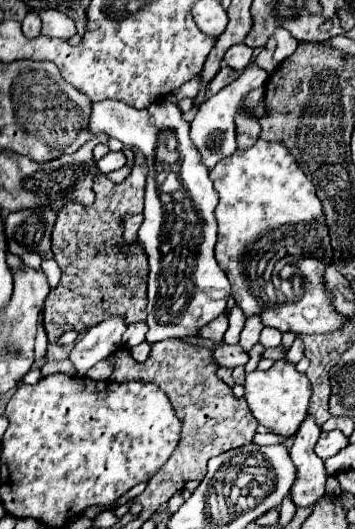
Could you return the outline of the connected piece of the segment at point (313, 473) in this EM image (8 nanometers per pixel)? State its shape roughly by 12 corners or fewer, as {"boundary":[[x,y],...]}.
{"boundary":[[307,417],[289,451],[297,465],[291,499],[309,507],[325,495],[325,467],[313,447],[319,429]]}

